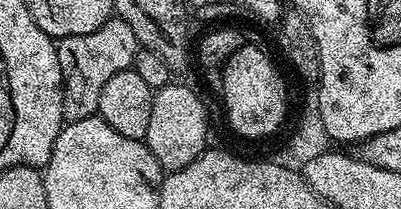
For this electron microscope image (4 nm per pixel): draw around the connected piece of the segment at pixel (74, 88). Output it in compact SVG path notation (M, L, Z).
M119 18L108 20L90 34L61 36L56 40L58 66L64 79L62 110L65 121L71 122L97 115L102 86L106 86L106 82L114 78L114 74L122 74L122 70L132 67L136 61L137 47L134 31L126 21Z

